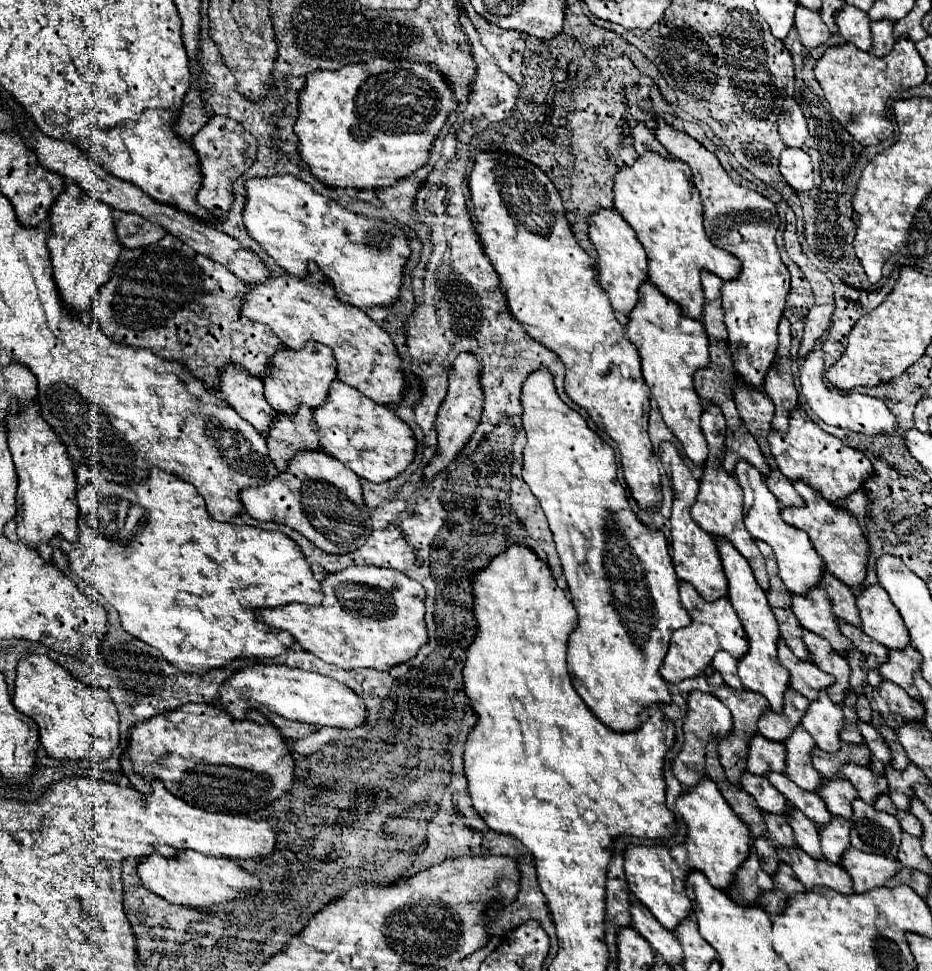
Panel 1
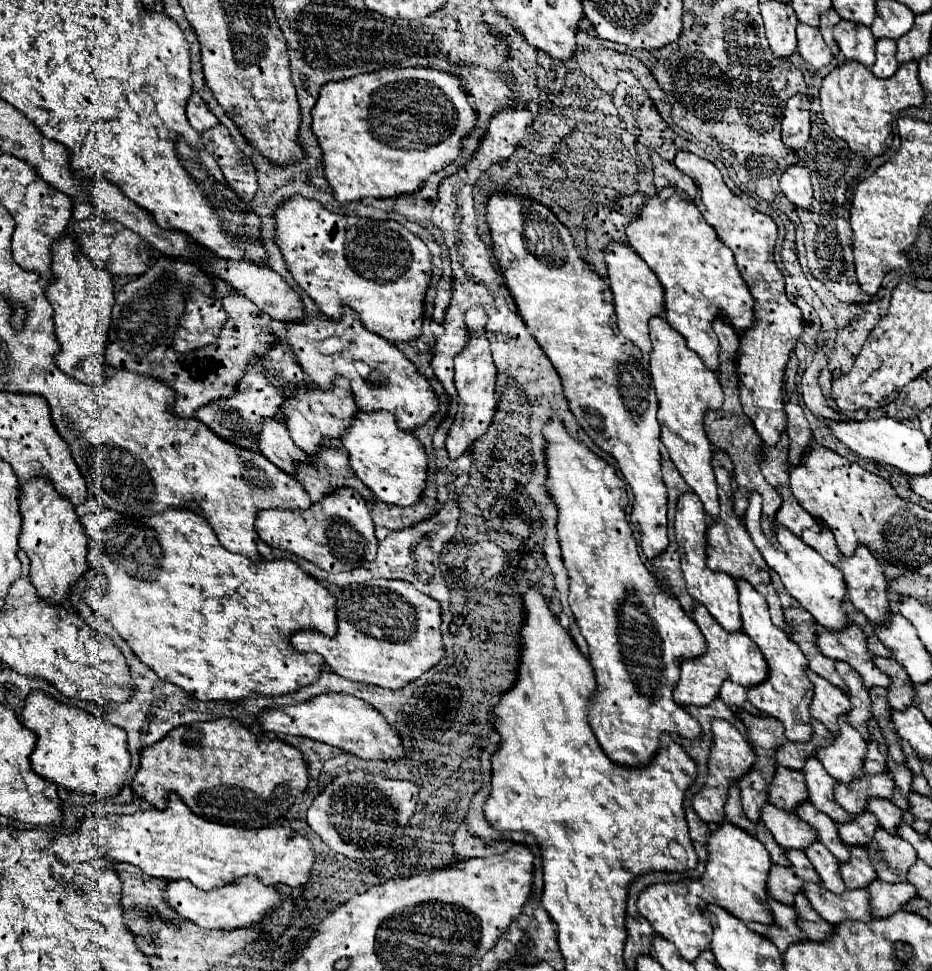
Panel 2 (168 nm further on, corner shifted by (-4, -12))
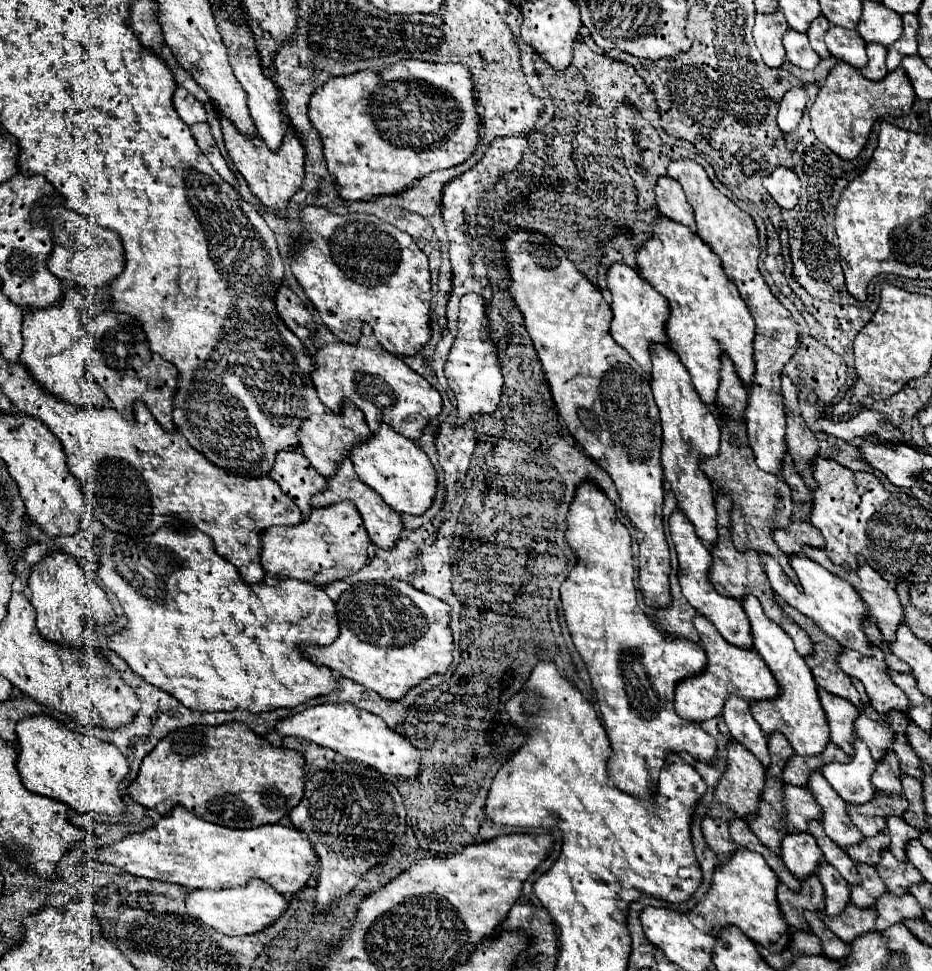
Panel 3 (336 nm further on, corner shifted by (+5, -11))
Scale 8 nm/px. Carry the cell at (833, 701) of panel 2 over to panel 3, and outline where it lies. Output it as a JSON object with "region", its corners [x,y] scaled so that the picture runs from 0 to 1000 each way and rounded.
{"region":[[[877,709],[877,713],[879,713],[879,723],[883,727],[883,733],[889,746],[892,762],[909,777],[915,777],[915,762],[917,762],[915,742],[920,739],[922,731],[909,721],[898,719],[892,713],[885,713],[883,709]]]}

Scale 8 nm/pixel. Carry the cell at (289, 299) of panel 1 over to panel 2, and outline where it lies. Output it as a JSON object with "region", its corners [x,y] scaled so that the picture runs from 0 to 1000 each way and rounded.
{"region":[[[371,318],[371,322],[367,324],[365,331],[356,331],[348,324],[341,324],[337,329],[328,326],[322,333],[309,333],[307,339],[309,339],[307,351],[311,353],[315,366],[320,368],[320,374],[324,376],[328,390],[343,401],[354,401],[363,386],[371,388],[378,396],[378,405],[380,405],[380,411],[382,411],[382,417],[386,419],[386,423],[393,423],[393,425],[410,423],[410,421],[418,423],[425,429],[425,436],[431,444],[444,444],[448,438],[455,438],[470,423],[470,409],[468,409],[464,396],[459,394],[459,390],[453,384],[448,384],[448,380],[436,370],[436,366],[431,361],[427,361],[421,353],[406,347],[403,343],[395,341],[388,335],[384,322],[380,322],[378,318]]]}

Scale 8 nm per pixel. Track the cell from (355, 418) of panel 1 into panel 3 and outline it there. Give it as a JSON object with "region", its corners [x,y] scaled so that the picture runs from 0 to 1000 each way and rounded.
{"region":[[[409,437],[407,445],[398,447],[392,455],[381,457],[377,463],[374,472],[385,494],[400,503],[424,527],[450,531],[462,521],[469,503],[469,488],[462,474],[443,453],[422,445],[417,437]]]}

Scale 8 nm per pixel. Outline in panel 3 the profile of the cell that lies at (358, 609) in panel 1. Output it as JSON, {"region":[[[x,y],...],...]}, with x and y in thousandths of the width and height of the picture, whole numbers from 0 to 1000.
{"region":[[[430,597],[381,601],[366,612],[359,626],[366,647],[362,659],[353,665],[329,665],[327,678],[362,690],[415,721],[428,721],[435,711],[462,694],[475,694],[486,682],[482,622]]]}

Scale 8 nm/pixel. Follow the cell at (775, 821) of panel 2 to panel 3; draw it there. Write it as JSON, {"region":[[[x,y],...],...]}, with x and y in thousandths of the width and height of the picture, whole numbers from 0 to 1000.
{"region":[[[866,857],[842,859],[838,865],[838,884],[855,904],[874,898],[877,890],[883,886],[881,873],[877,873],[877,867]]]}

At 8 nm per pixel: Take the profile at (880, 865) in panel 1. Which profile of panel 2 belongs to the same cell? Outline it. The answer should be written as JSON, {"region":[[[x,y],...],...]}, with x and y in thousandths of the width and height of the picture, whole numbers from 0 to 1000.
{"region":[[[944,905],[933,909],[931,920],[936,922],[933,934],[940,946],[955,944],[968,936],[976,926],[983,924],[983,916],[976,909],[948,909]]]}

